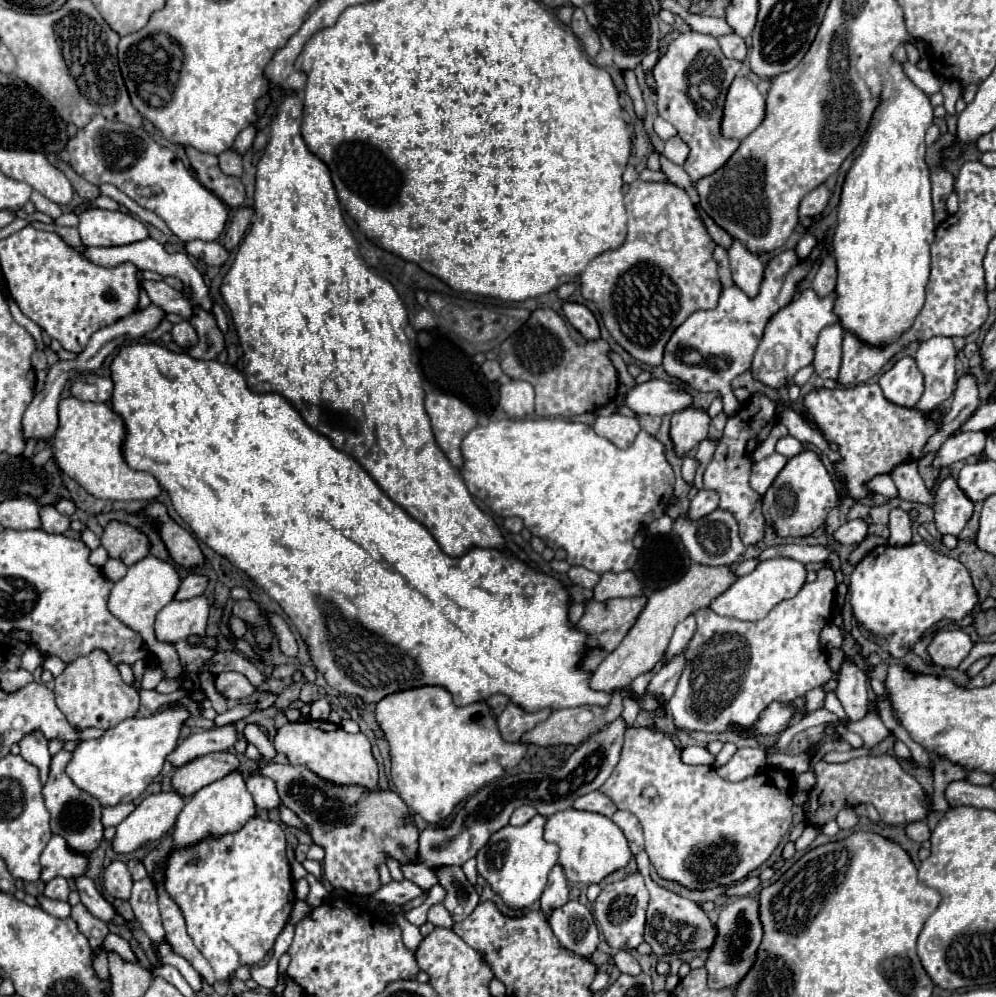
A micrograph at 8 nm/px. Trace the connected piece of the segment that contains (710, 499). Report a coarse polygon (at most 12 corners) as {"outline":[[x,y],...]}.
{"outline":[[699,490],[689,504],[687,518],[699,520],[719,504],[717,492]]}

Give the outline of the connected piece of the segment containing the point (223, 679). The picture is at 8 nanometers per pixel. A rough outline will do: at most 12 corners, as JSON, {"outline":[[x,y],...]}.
{"outline":[[223,672],[215,688],[231,700],[255,694],[253,686],[238,672]]}

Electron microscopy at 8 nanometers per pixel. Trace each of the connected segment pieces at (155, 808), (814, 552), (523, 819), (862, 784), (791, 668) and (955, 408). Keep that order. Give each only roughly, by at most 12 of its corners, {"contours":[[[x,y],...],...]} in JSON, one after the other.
{"contours":[[[147,796],[117,826],[115,852],[135,852],[175,826],[185,798]],[[781,544],[765,548],[757,560],[793,558],[825,562],[829,548]],[[521,806],[513,812],[509,824],[523,826],[535,814],[533,806]],[[895,756],[817,762],[805,822],[873,804],[889,826],[927,800]],[[833,570],[757,622],[697,610],[675,726],[751,726],[833,676]],[[961,376],[953,394],[953,406],[943,428],[925,446],[927,452],[941,448],[961,422],[979,404],[977,380]]]}

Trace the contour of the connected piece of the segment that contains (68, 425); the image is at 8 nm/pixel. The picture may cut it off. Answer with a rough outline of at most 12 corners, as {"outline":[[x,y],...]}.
{"outline":[[65,398],[53,452],[103,500],[155,500],[161,484],[123,458],[107,404]]}

